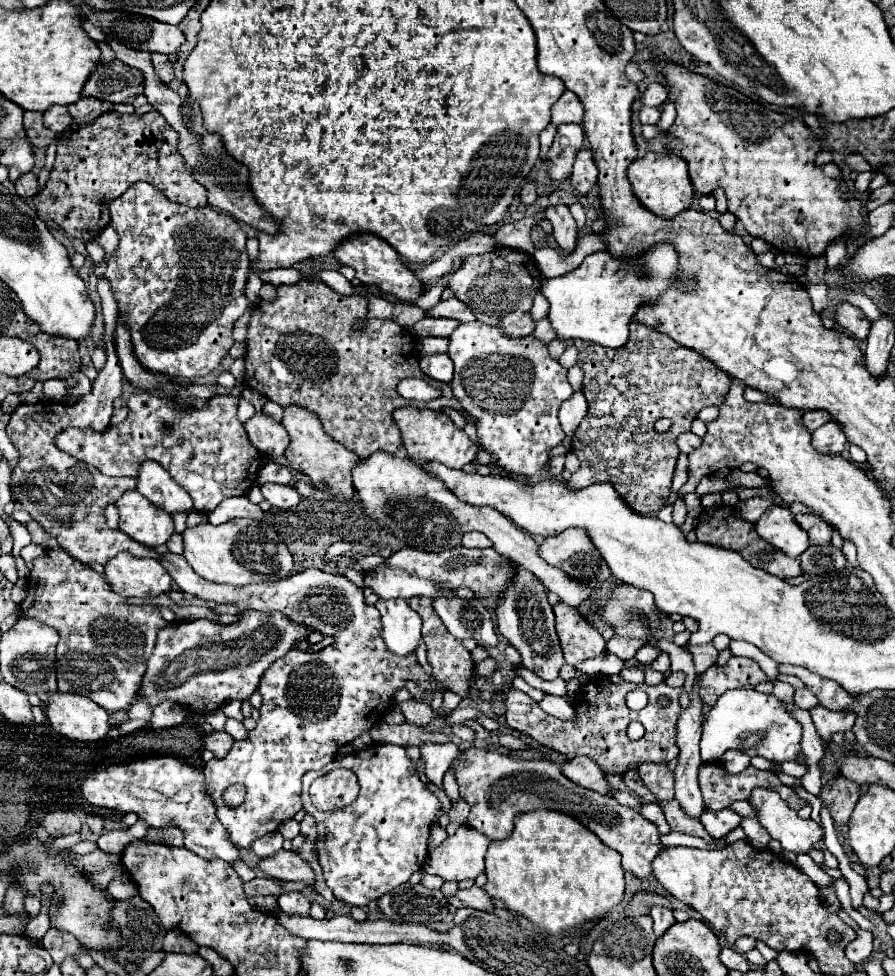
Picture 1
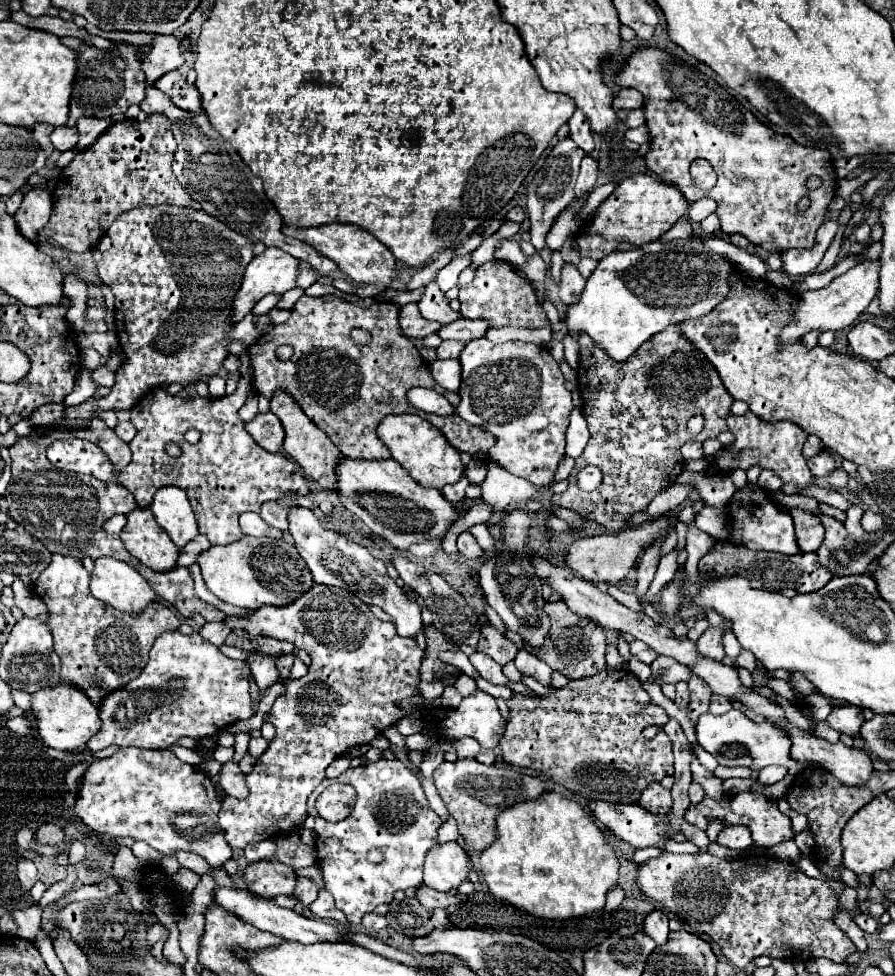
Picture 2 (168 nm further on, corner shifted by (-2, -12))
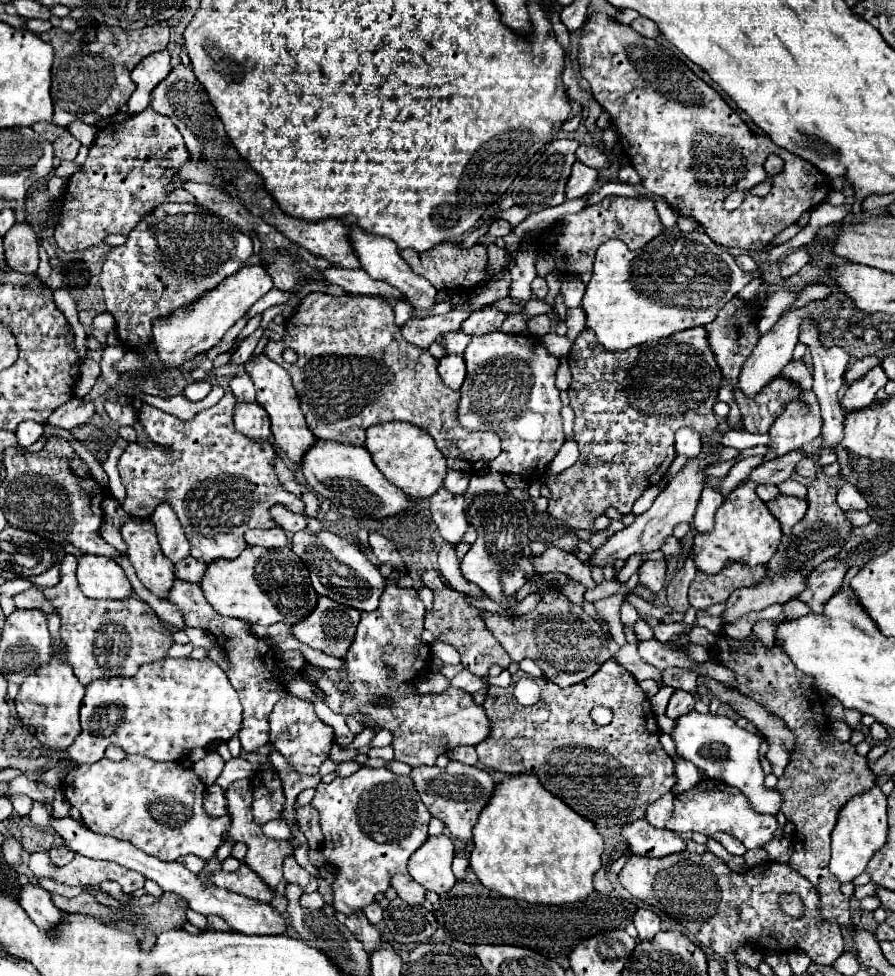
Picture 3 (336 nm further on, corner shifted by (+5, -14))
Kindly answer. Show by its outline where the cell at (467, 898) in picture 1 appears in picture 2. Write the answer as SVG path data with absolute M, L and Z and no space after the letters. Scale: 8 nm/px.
M425 884L419 886L419 890L417 890L417 900L419 900L423 906L427 906L427 908L449 908L449 906L461 908L461 906L465 904L465 900L461 900L459 896L431 890L431 888L427 888Z

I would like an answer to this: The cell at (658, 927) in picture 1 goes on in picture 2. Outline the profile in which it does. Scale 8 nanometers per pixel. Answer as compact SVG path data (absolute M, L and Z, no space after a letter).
M653 910L651 914L647 914L645 922L643 922L643 930L657 942L657 944L665 944L667 936L669 936L669 924L667 924L667 916L663 910Z

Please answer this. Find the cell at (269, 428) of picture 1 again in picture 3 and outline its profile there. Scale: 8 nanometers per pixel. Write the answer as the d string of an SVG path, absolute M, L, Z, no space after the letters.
M238 402L234 410L234 426L248 438L270 438L270 418L256 402Z

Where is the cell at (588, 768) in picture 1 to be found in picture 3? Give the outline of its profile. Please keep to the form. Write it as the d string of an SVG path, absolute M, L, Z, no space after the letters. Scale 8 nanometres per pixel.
M648 820L634 822L620 832L620 840L630 846L630 852L644 856L668 856L674 852L684 852L686 844L678 834L670 830L658 830L650 826Z

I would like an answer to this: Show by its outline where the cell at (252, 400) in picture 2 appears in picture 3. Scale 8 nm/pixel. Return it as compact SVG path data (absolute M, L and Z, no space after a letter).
M246 372L234 374L230 378L230 390L238 402L254 402L254 386L252 386L252 380Z

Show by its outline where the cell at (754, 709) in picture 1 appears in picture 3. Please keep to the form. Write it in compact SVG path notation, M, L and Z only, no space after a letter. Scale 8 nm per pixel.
M696 710L680 716L672 730L672 740L676 744L676 754L700 770L706 772L708 778L726 782L738 788L748 800L750 806L760 814L776 816L780 812L780 792L776 788L764 786L764 772L760 768L760 746L762 738L758 734L750 734L748 730L738 728L730 718L718 714L700 714Z

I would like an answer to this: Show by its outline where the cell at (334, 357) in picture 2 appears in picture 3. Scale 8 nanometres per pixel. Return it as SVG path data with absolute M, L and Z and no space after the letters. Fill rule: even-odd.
M312 292L302 298L294 316L286 322L284 342L270 340L264 354L286 368L292 376L294 388L302 402L306 424L316 438L336 440L348 444L364 444L366 428L384 422L410 422L426 430L438 450L444 454L448 470L462 470L476 474L488 468L488 464L500 454L500 438L496 432L466 430L456 416L460 404L460 392L444 386L438 374L438 360L428 352L404 342L400 326L394 322L394 310L384 298L374 296L330 296L324 292ZM292 348L298 354L294 364L284 362L282 352Z

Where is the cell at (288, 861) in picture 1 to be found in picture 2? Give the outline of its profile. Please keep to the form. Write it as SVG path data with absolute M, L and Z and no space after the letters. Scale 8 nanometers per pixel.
M265 860L249 864L243 872L247 890L261 896L261 898L273 898L279 894L291 896L297 886L297 874L291 870L291 866Z

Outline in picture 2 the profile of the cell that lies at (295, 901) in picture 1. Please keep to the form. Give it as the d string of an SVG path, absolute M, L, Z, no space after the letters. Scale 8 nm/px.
M297 878L299 880L299 888L295 888L295 898L297 898L297 904L307 908L315 898L317 898L317 886L307 880L307 878Z

